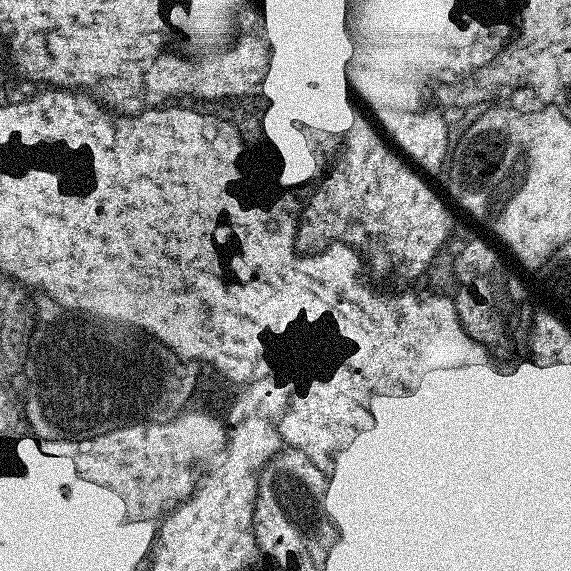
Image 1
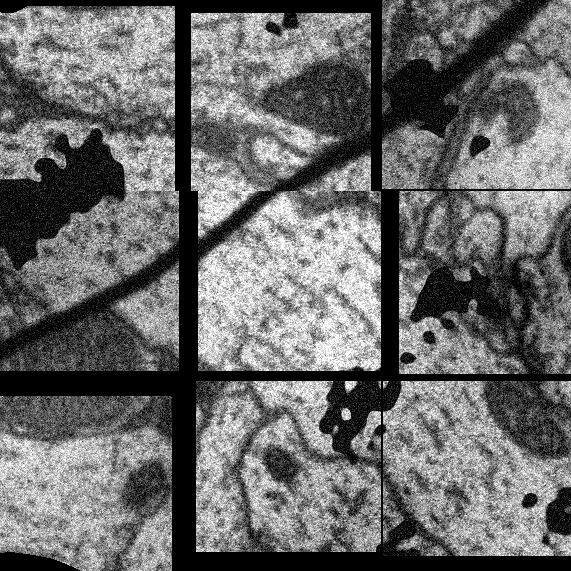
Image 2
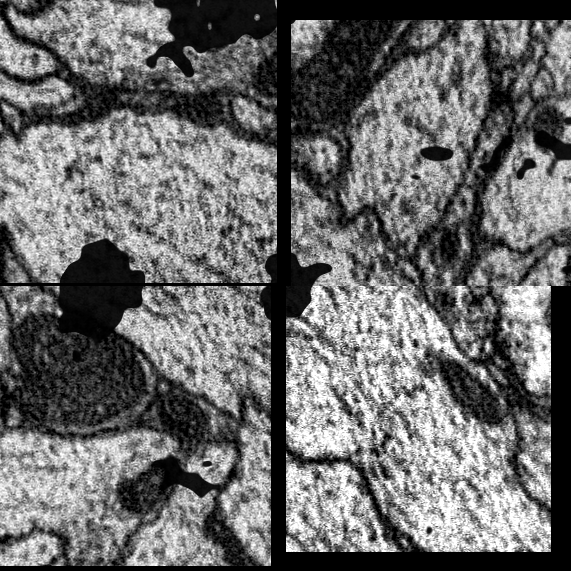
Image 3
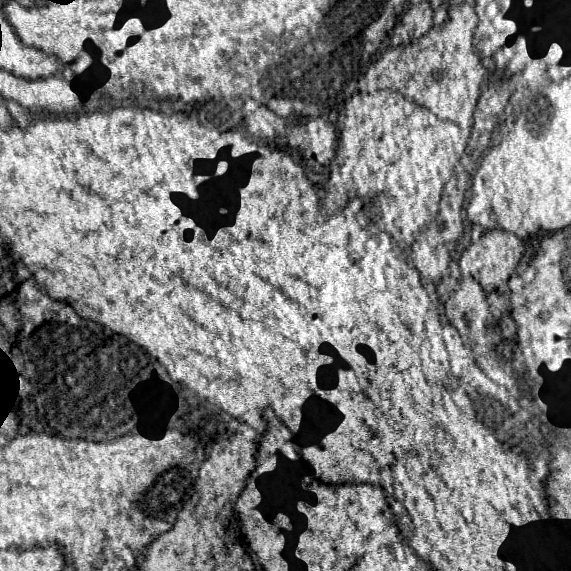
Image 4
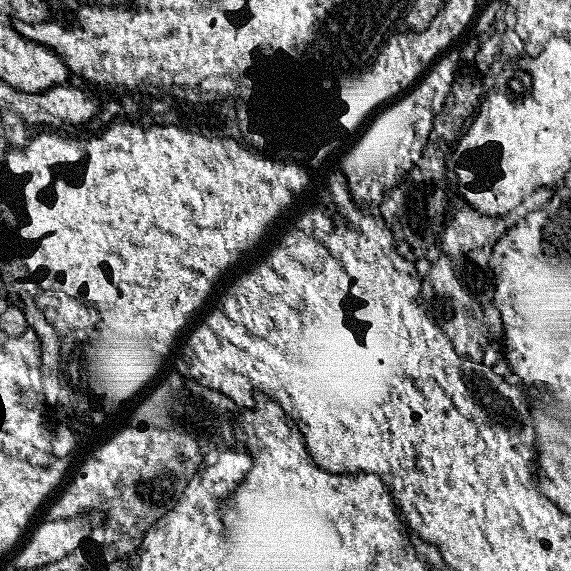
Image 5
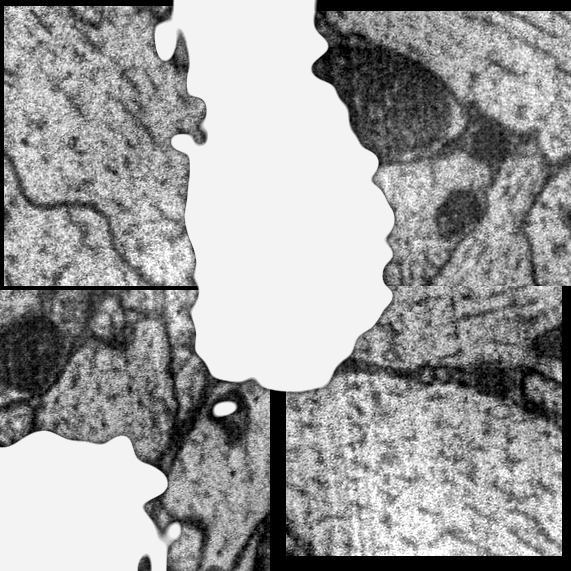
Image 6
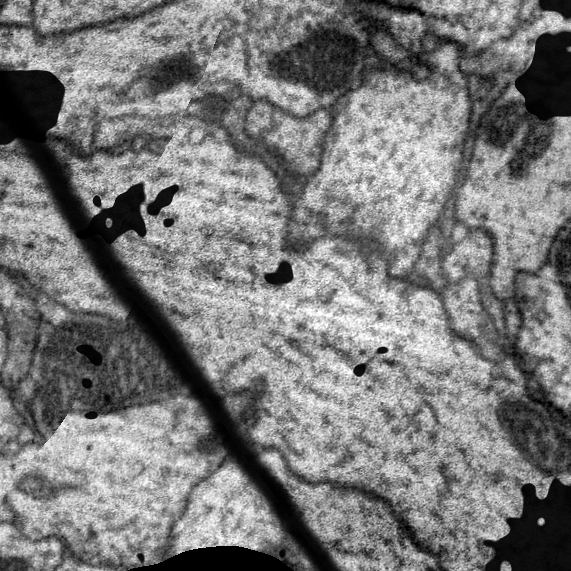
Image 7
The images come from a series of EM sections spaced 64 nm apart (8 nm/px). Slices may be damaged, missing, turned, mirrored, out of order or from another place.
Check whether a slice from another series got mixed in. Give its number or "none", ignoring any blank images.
none

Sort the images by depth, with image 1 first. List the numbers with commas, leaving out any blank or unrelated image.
1, 7, 2, 6, 4, 3, 5

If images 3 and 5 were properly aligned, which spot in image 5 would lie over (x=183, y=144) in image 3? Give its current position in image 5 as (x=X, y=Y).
(x=195, y=162)

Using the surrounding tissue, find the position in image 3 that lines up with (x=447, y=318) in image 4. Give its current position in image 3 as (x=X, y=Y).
(x=426, y=298)

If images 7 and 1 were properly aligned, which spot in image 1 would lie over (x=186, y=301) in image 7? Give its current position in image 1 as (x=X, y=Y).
(x=217, y=290)

